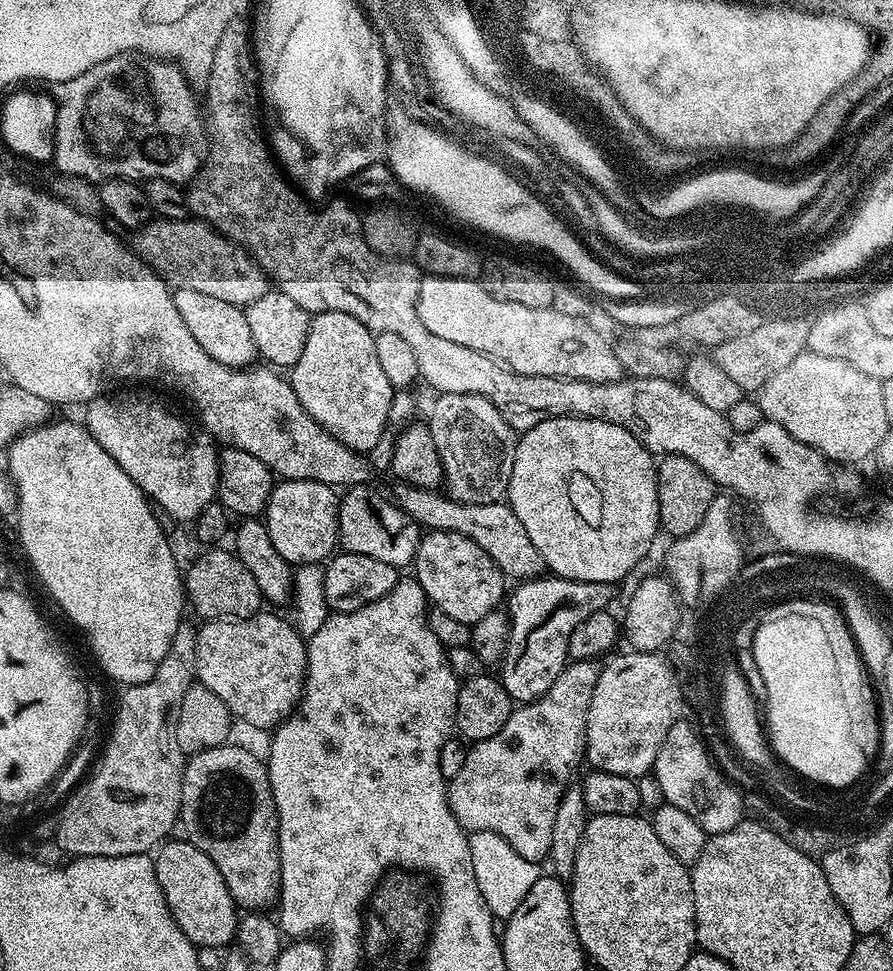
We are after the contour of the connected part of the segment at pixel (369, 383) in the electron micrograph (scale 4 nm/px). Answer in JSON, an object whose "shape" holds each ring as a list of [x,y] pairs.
{"shape":[[[318,312],[309,319],[306,346],[290,370],[290,383],[302,410],[354,452],[367,454],[389,427],[393,386],[378,362],[374,334],[350,314]]]}

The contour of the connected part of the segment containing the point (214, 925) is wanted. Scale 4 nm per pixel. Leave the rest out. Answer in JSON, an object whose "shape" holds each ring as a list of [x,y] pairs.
{"shape":[[[187,838],[172,839],[165,839],[155,849],[154,863],[158,886],[166,898],[166,906],[174,922],[178,922],[182,934],[186,934],[197,949],[231,945],[236,938],[238,905],[232,899],[222,874],[218,874],[218,866],[214,866],[214,862],[210,862],[210,858]]]}

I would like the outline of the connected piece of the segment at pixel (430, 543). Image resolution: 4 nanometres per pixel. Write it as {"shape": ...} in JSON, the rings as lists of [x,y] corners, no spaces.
{"shape":[[[429,531],[427,534],[421,535],[420,544],[416,547],[415,568],[414,578],[422,586],[425,597],[431,603],[433,600],[436,603],[433,605],[439,611],[450,614],[450,618],[469,626],[486,618],[486,614],[497,611],[506,596],[506,588],[504,592],[506,577],[500,567],[492,561],[490,554],[486,554],[486,550],[482,550],[482,546],[474,546],[474,542],[470,542],[470,538],[466,538],[462,534]]]}

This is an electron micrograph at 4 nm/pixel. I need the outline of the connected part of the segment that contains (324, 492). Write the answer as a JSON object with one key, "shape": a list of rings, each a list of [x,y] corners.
{"shape":[[[281,479],[272,489],[262,521],[278,554],[289,565],[301,566],[320,564],[337,551],[337,515],[338,492],[333,485],[313,480]]]}

